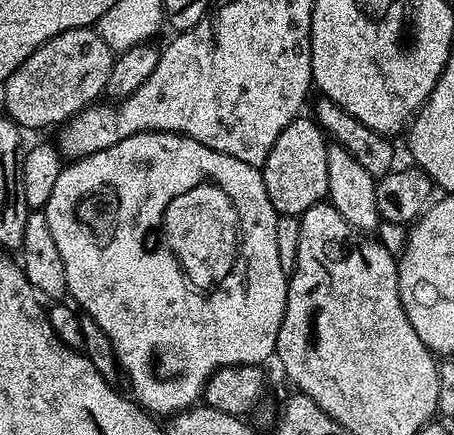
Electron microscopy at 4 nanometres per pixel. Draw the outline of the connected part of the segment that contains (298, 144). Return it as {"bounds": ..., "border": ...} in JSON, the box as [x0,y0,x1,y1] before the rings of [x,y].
{"bounds":[262,118,330,217],"border":[[[304,118],[292,119],[290,125],[278,133],[278,141],[274,141],[262,168],[266,193],[274,210],[282,215],[299,217],[328,193],[326,157],[330,143],[315,118]]]}

